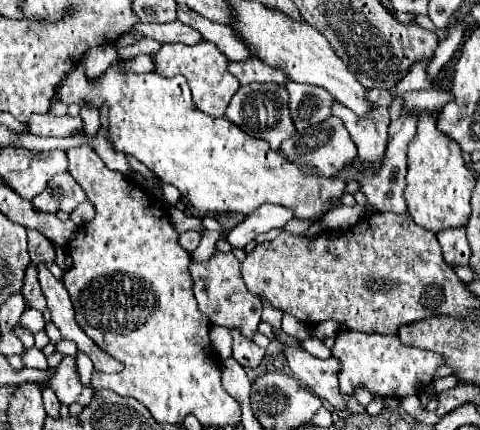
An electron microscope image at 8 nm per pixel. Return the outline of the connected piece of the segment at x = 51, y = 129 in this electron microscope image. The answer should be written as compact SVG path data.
M50 113L46 115L30 115L28 121L24 123L28 133L32 135L40 135L40 137L66 137L72 131L76 131L78 127L82 127L82 119L80 117L54 117Z

